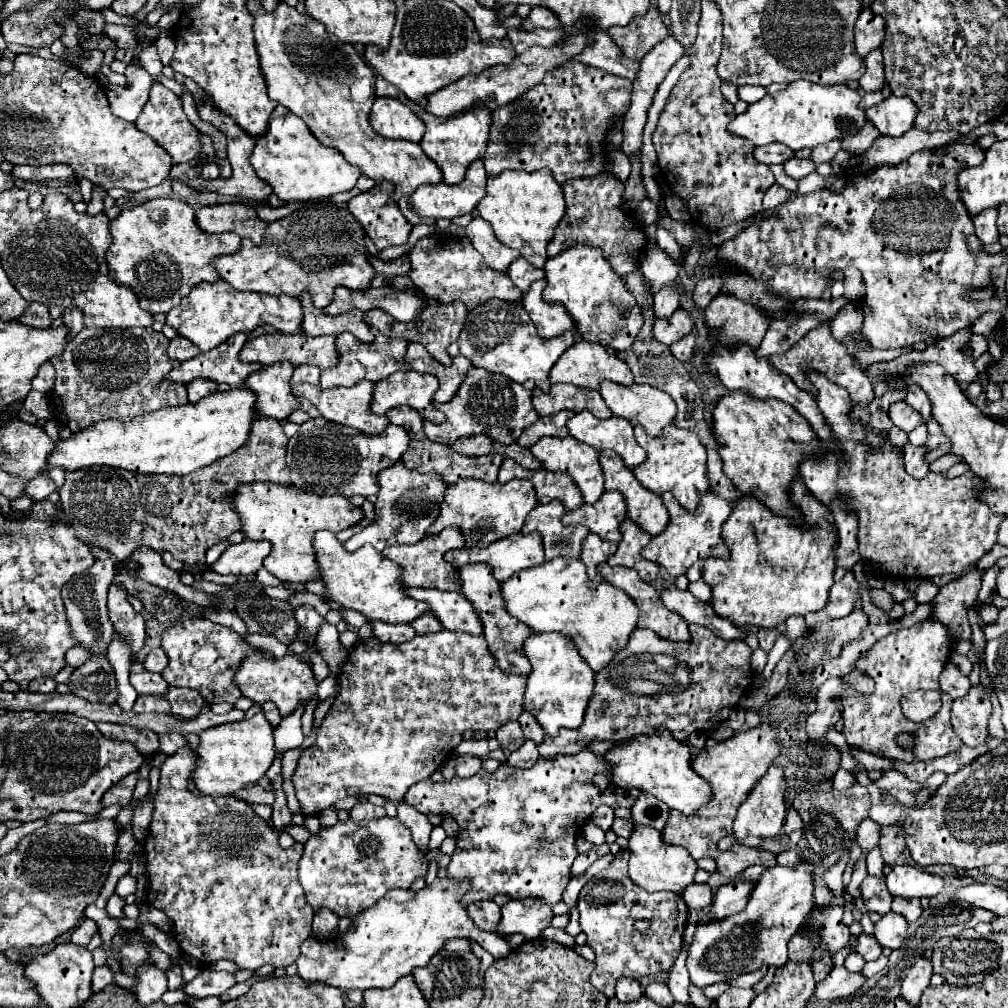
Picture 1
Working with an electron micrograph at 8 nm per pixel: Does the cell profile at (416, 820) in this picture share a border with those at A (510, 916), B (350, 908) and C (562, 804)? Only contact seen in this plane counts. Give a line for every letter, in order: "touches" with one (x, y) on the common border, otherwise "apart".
A: apart
B: touches (410, 835)
C: touches (413, 807)

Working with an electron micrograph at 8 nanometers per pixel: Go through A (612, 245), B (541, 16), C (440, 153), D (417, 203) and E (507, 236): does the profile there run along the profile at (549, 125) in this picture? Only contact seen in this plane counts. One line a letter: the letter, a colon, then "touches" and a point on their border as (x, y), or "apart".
A: touches (583, 176)
B: apart
C: touches (488, 135)
D: touches (484, 167)
E: touches (530, 171)

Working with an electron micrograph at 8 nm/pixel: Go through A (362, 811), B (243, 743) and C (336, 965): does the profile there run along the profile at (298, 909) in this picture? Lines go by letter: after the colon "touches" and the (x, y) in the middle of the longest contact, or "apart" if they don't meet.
A: apart
B: touches (214, 795)
C: touches (300, 948)

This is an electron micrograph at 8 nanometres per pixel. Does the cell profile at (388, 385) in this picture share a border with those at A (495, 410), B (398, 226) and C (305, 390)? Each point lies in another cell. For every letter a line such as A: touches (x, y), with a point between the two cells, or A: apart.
A: touches (439, 410)
B: apart
C: touches (371, 401)

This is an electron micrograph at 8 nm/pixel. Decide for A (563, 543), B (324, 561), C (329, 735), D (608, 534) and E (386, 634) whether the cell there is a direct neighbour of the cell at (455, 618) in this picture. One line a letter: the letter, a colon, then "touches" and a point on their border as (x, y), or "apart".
A: apart
B: touches (415, 599)
C: touches (463, 632)
D: apart
E: apart

